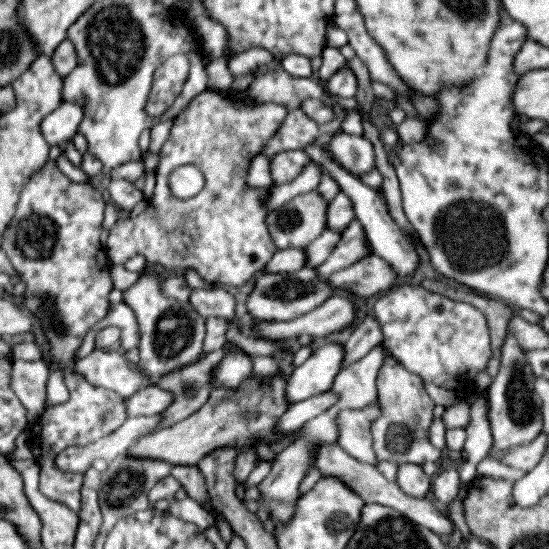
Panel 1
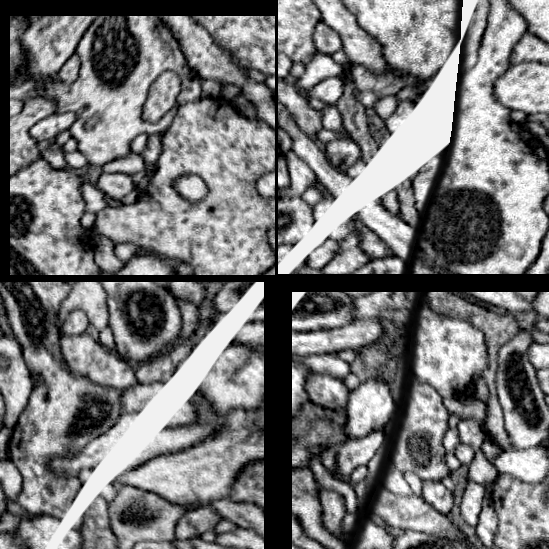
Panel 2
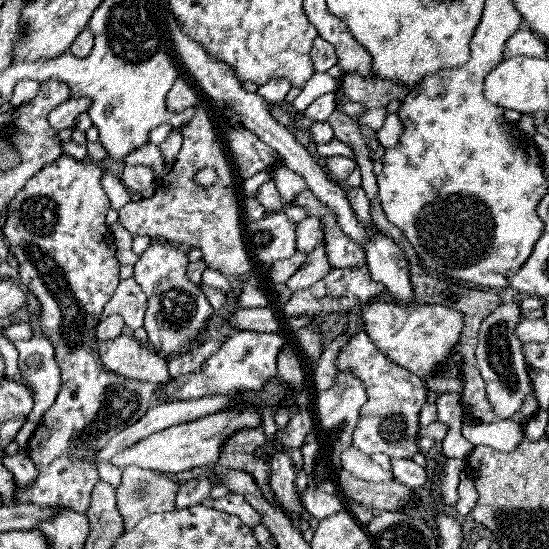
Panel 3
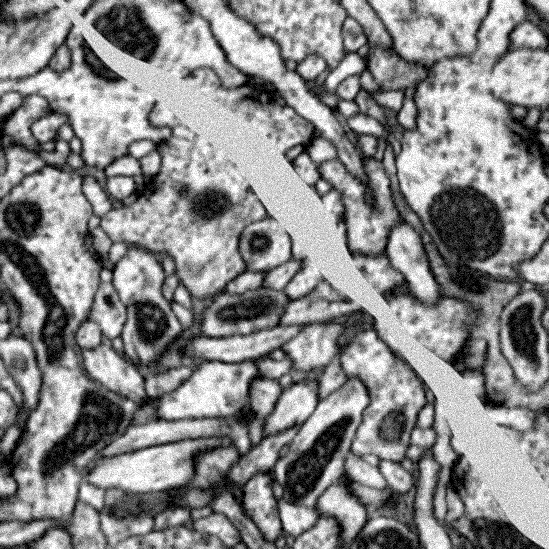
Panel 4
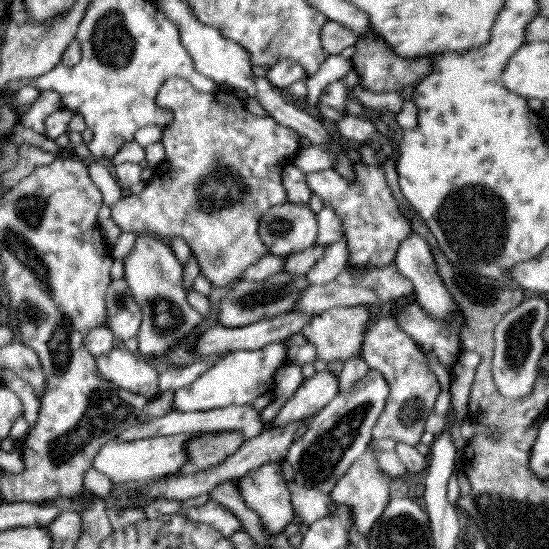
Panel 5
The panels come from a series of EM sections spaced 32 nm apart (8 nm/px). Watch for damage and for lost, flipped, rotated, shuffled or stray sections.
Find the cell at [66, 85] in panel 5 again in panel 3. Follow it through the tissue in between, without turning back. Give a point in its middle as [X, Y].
[145, 38]

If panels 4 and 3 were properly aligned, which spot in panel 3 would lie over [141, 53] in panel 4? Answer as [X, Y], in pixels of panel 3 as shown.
[146, 45]

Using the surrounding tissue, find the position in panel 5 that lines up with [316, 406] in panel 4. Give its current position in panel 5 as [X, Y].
[337, 392]

